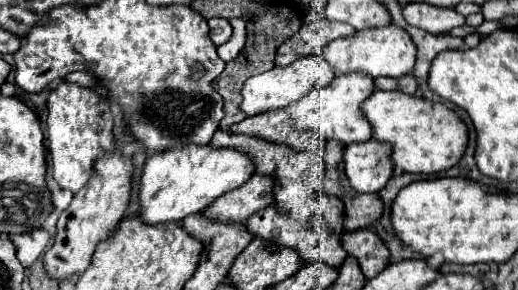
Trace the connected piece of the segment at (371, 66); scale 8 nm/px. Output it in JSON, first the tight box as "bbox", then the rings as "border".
{"bbox":[318,25,416,79],"border":[[[396,25],[378,27],[378,29],[366,29],[356,33],[354,37],[336,39],[328,43],[322,51],[318,51],[336,71],[336,75],[346,73],[364,73],[370,79],[376,77],[402,77],[412,71],[414,59],[416,59],[416,47],[412,39],[406,35],[404,29]]]}

